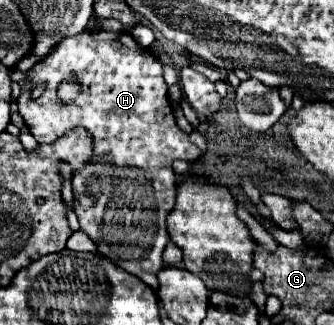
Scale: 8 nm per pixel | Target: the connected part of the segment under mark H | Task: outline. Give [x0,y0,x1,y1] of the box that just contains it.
[17,33,201,291]

